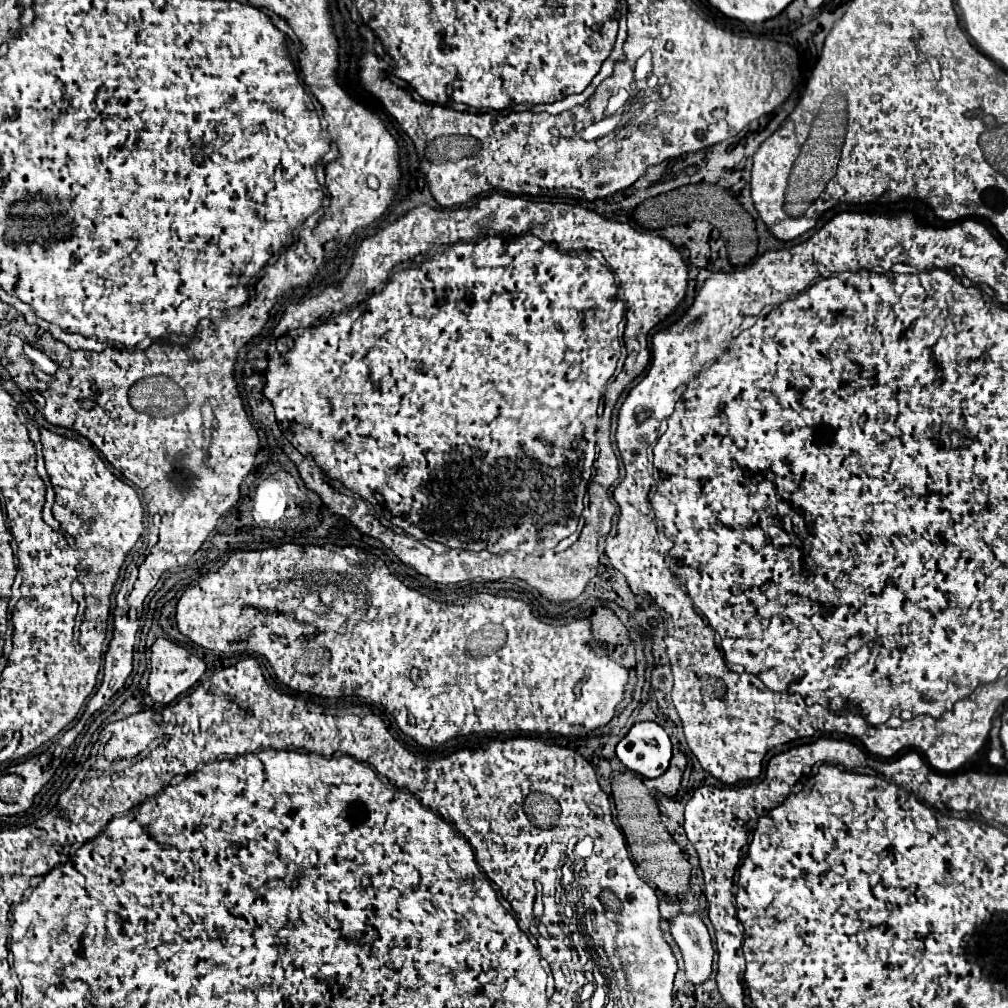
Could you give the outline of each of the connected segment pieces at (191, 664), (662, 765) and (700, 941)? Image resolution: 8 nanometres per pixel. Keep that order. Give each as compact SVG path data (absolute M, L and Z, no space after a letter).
M157 638L151 646L149 696L159 704L171 704L179 694L187 692L205 672L205 662L183 646Z
M639 722L617 744L619 760L645 778L661 776L671 760L669 734L655 722Z
M675 914L669 920L669 934L679 946L685 962L687 978L693 984L703 984L713 970L713 944L711 936L697 914Z

